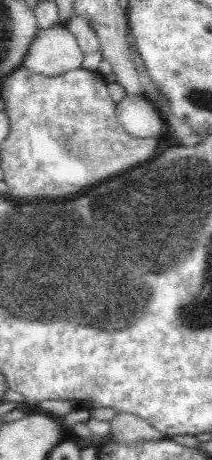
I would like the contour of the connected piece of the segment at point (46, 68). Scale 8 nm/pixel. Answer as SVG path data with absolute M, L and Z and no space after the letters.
M57 24L37 32L20 66L30 72L56 77L80 68L83 60L84 54L76 37L65 25Z

